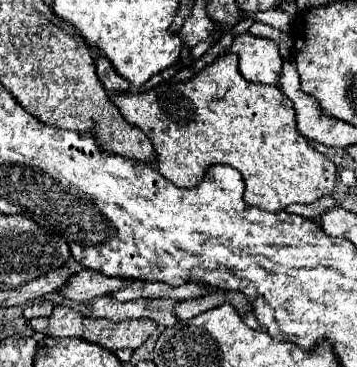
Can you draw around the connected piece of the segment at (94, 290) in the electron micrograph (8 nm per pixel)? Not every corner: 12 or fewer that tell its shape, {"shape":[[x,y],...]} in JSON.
{"shape":[[93,269],[71,277],[61,295],[73,301],[111,295],[133,279],[105,277]]}

